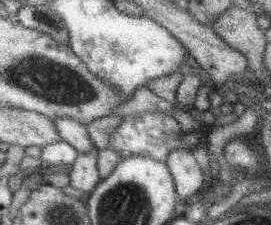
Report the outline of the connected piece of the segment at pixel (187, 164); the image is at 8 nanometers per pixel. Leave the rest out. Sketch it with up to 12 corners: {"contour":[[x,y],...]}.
{"contour":[[193,147],[173,148],[165,162],[180,203],[200,191],[204,171]]}

